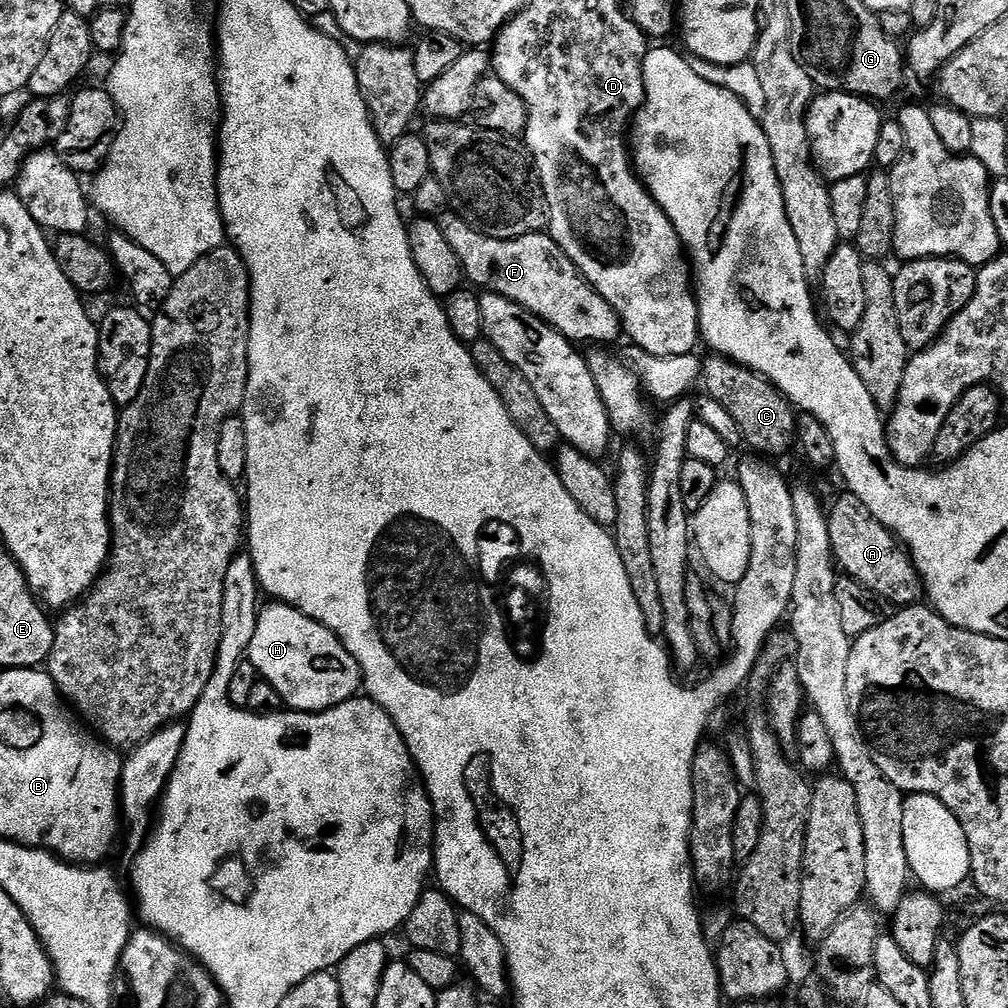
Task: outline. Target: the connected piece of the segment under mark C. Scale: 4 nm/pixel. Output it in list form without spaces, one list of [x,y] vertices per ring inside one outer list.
[[[708,354],[702,360],[700,380],[706,395],[714,398],[714,402],[719,402],[734,417],[734,422],[738,422],[738,430],[742,430],[744,435],[744,444],[752,447],[749,449],[753,453],[776,458],[772,456],[784,456],[794,448],[797,409],[767,378],[724,356]]]

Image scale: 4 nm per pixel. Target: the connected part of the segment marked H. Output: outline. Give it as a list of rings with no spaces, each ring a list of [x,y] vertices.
[[[268,602],[261,607],[258,626],[254,630],[254,638],[250,642],[246,658],[256,667],[259,679],[270,682],[270,686],[278,690],[285,705],[297,712],[325,712],[328,708],[353,699],[362,688],[360,667],[348,653],[346,646],[342,646],[339,638],[326,626],[302,614],[291,604]]]

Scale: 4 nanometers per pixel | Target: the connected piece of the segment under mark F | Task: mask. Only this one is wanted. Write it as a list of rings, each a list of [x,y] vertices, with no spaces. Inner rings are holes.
[[[451,210],[441,212],[438,219],[446,243],[453,248],[454,254],[458,254],[458,262],[462,262],[462,270],[469,285],[485,292],[493,292],[502,298],[510,298],[510,302],[518,302],[518,306],[530,310],[530,314],[542,318],[551,328],[577,345],[608,346],[611,340],[621,339],[620,315],[612,309],[610,302],[606,302],[606,298],[602,298],[602,294],[592,289],[592,285],[576,269],[574,262],[570,262],[568,255],[552,241],[551,235],[535,232],[522,238],[503,240],[482,234]]]

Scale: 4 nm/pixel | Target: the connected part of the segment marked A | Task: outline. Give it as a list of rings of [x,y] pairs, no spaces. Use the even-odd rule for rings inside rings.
[[[844,490],[827,509],[828,529],[830,530],[830,546],[832,559],[839,571],[849,580],[856,580],[866,590],[874,590],[883,600],[892,606],[912,606],[919,596],[925,595],[924,583],[920,580],[912,558],[903,544],[892,535],[892,532],[866,506],[862,506],[862,498],[858,494]]]

